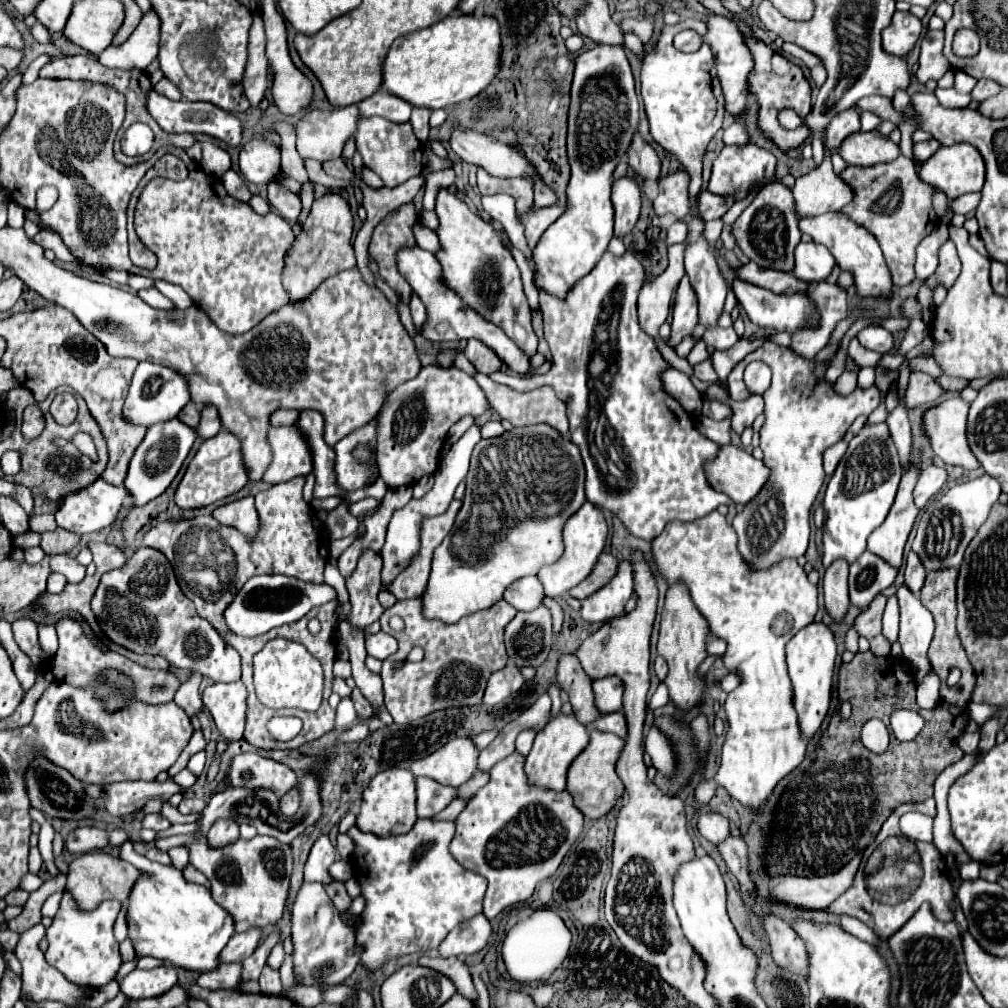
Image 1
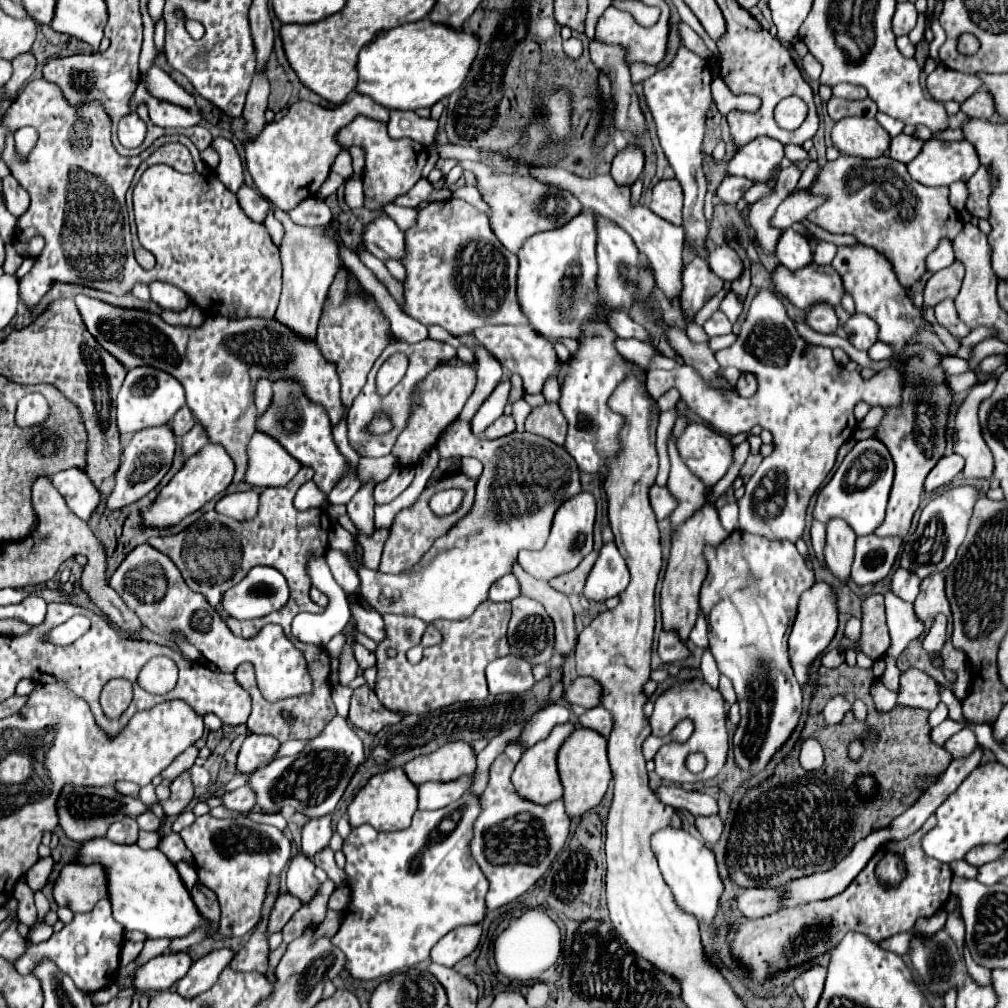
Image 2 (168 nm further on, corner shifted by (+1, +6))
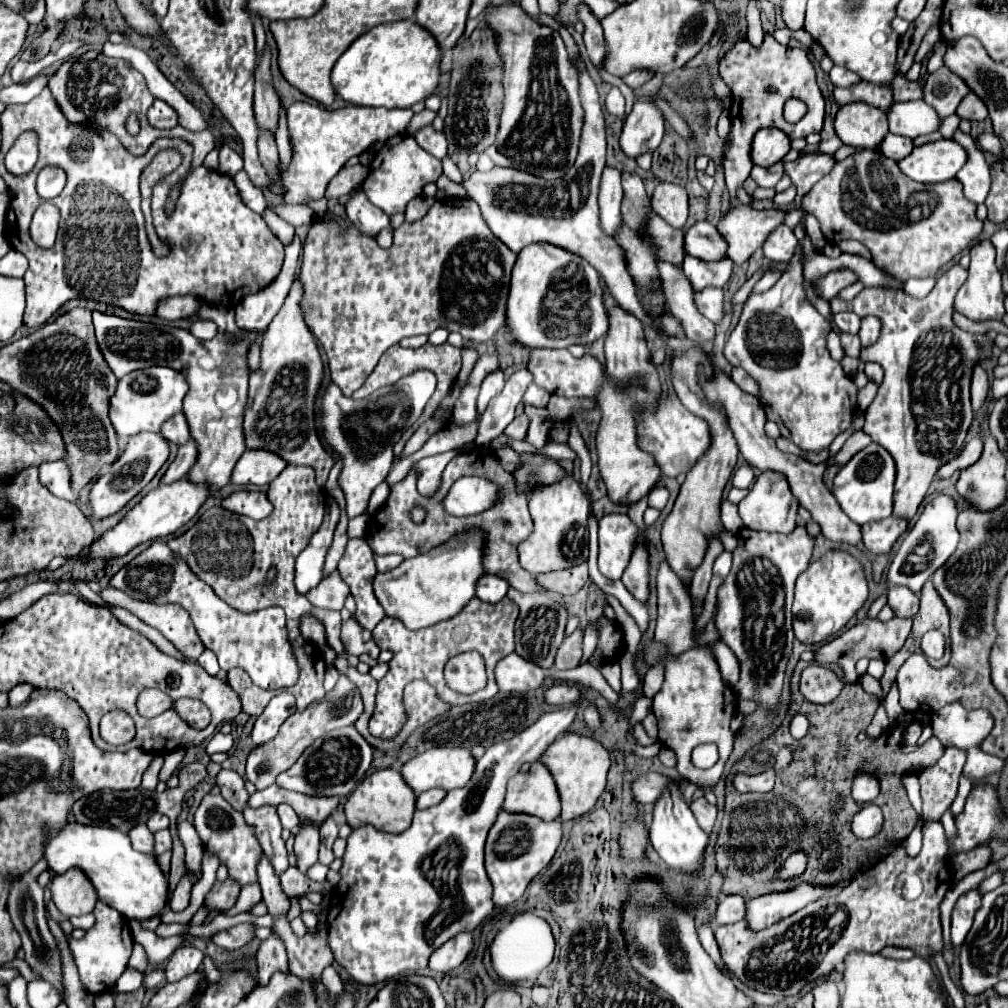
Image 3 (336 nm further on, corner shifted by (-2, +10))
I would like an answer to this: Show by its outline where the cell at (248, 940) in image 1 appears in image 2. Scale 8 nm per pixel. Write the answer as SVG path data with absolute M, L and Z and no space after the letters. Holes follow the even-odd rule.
M216 949L194 961L190 971L178 981L178 993L186 997L194 997L210 989L218 981L222 969L234 959L234 955L236 953L232 949Z

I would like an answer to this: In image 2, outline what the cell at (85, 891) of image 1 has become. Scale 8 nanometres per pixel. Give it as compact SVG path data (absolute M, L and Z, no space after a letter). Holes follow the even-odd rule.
M66 863L54 883L56 905L68 907L72 913L88 913L104 897L108 897L106 871L98 863Z

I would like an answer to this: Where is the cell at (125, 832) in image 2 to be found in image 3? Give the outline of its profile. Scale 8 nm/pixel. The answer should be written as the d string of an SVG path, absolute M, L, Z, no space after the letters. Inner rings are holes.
M137 825L129 831L129 839L133 843L133 847L141 853L149 853L149 855L155 855L153 853L153 833L147 829L147 825Z

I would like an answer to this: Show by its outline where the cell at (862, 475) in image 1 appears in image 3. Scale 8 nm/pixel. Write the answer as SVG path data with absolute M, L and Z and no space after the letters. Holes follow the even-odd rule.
M871 443L863 451L859 451L847 465L841 467L833 483L833 495L849 519L853 519L859 525L865 525L869 521L885 519L893 513L893 483L895 483L893 457L877 443Z

